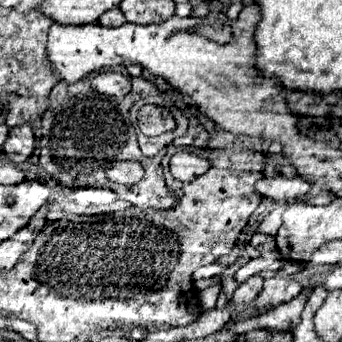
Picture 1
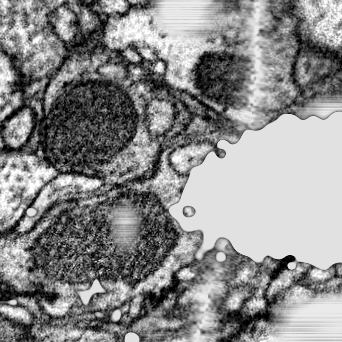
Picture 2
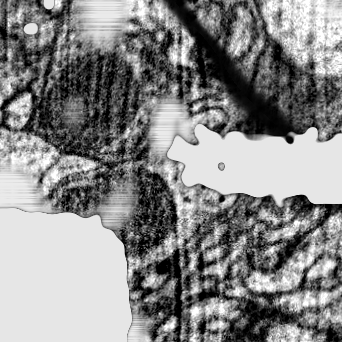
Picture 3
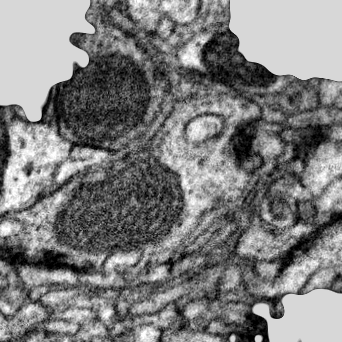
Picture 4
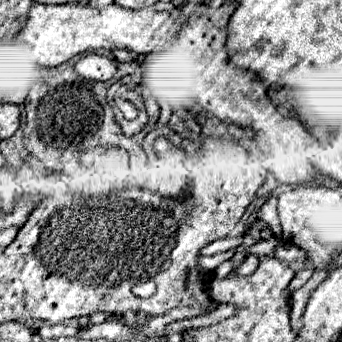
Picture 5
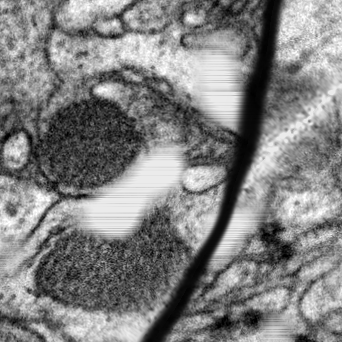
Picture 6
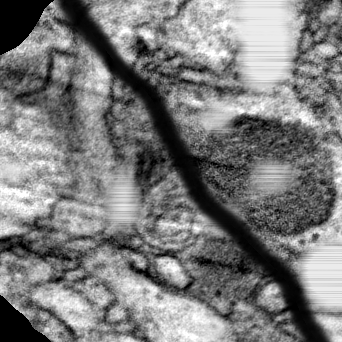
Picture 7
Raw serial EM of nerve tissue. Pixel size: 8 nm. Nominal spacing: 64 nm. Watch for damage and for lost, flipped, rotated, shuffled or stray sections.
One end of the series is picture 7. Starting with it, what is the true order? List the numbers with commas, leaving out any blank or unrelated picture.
7, 5, 1, 6, 2, 3, 4

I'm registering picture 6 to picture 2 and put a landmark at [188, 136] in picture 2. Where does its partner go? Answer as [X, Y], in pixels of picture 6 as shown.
[201, 156]

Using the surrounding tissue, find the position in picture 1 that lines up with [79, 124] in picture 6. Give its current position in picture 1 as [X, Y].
[79, 117]

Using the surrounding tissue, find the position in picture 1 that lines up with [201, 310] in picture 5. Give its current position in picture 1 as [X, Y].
[205, 329]

